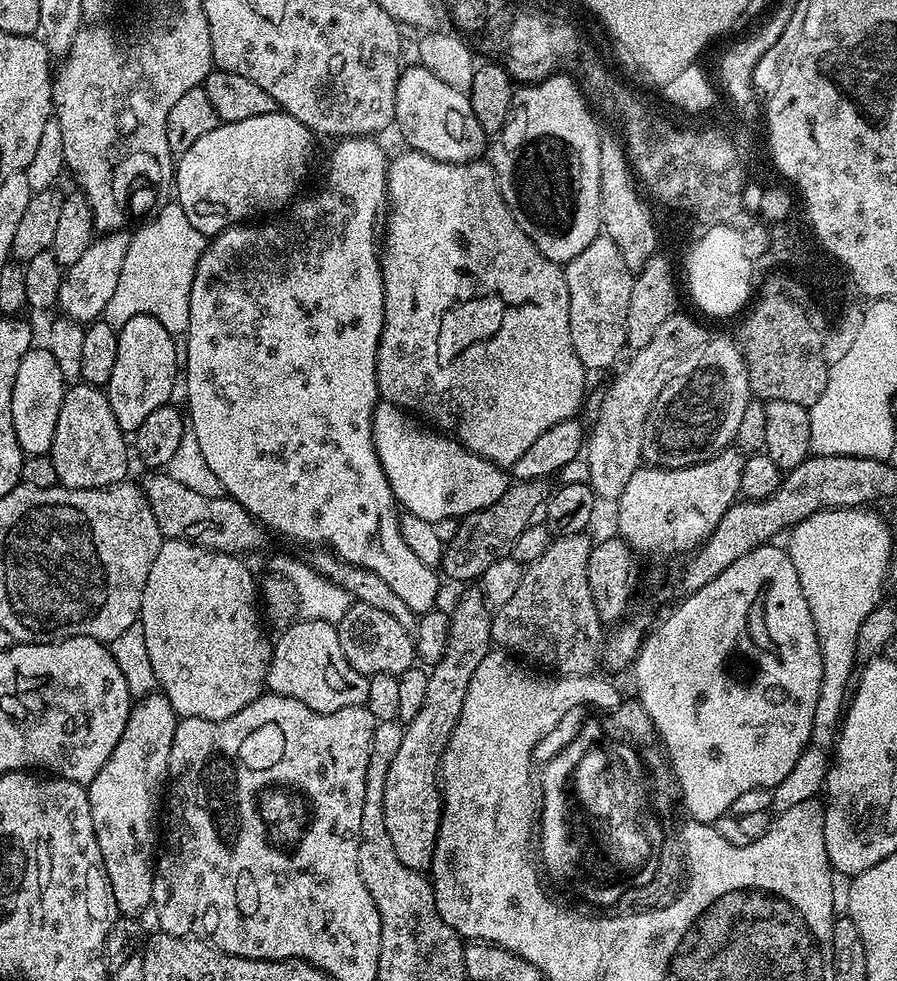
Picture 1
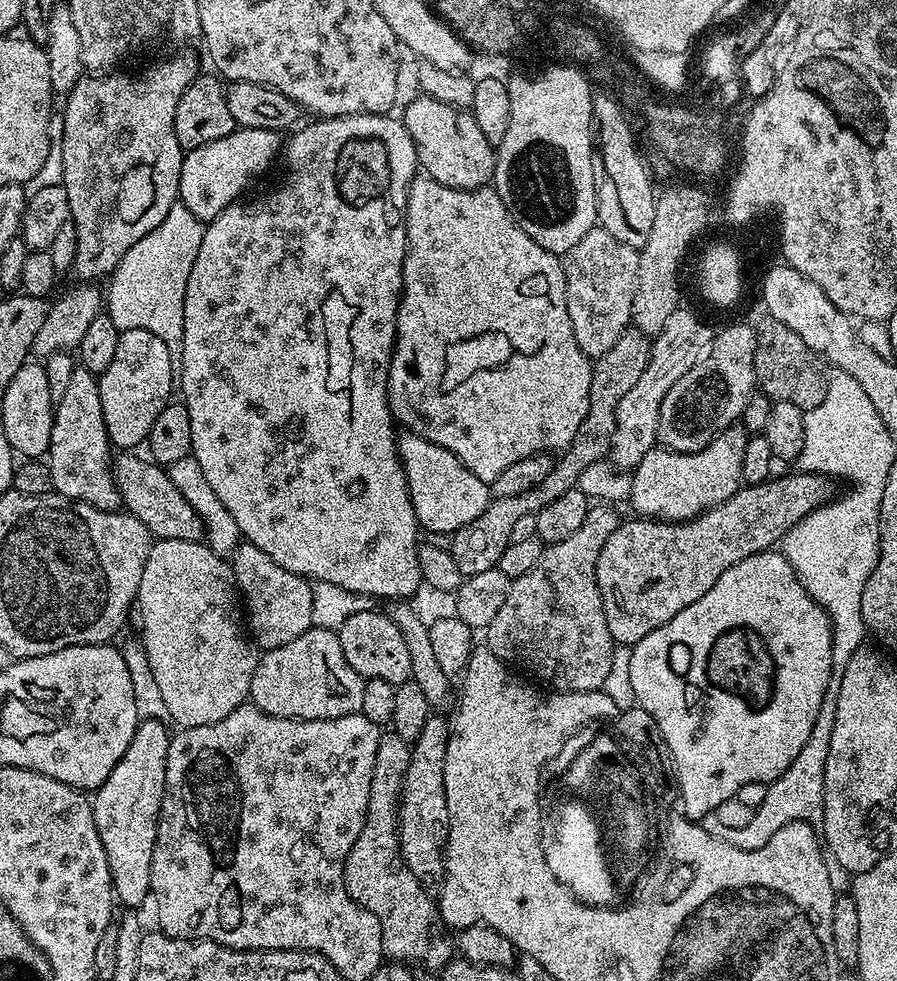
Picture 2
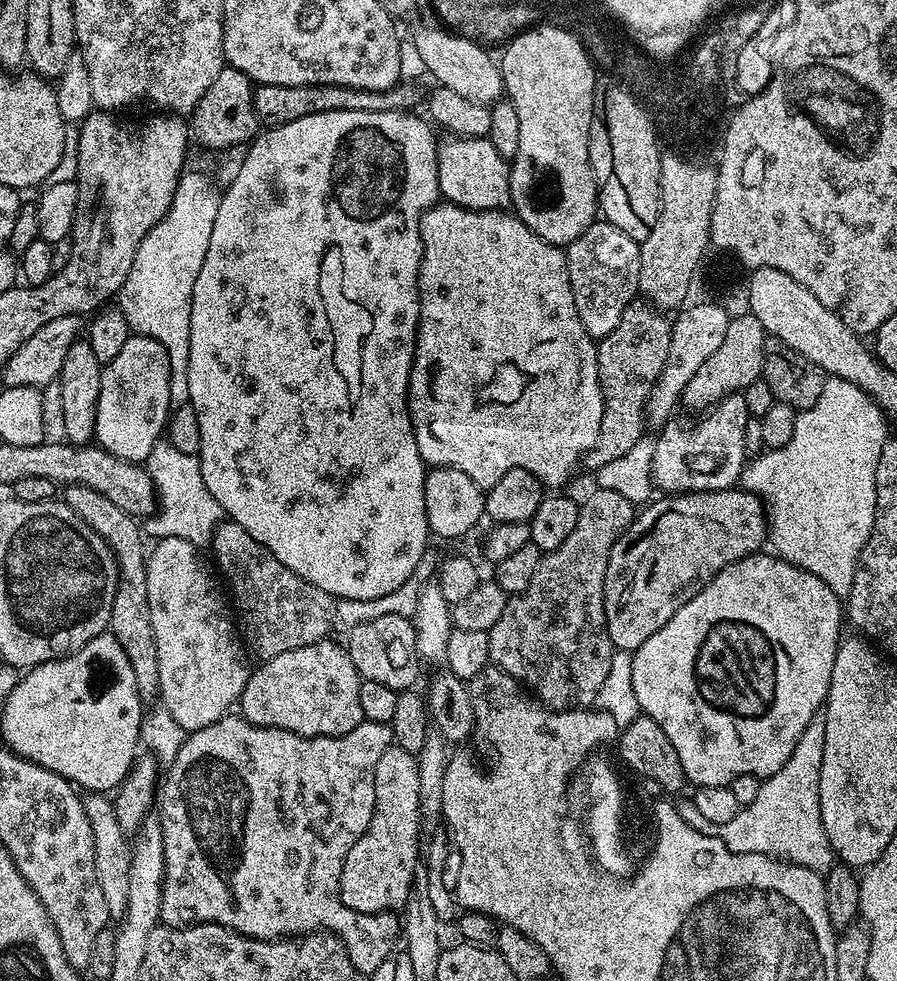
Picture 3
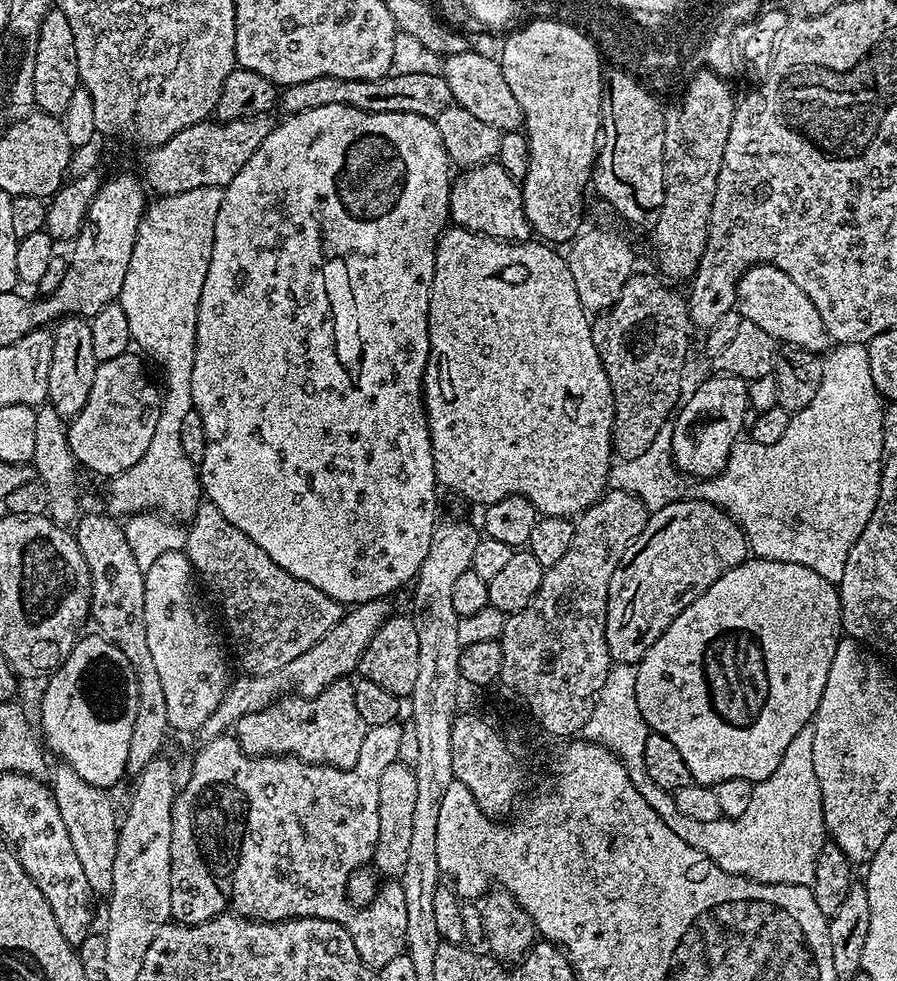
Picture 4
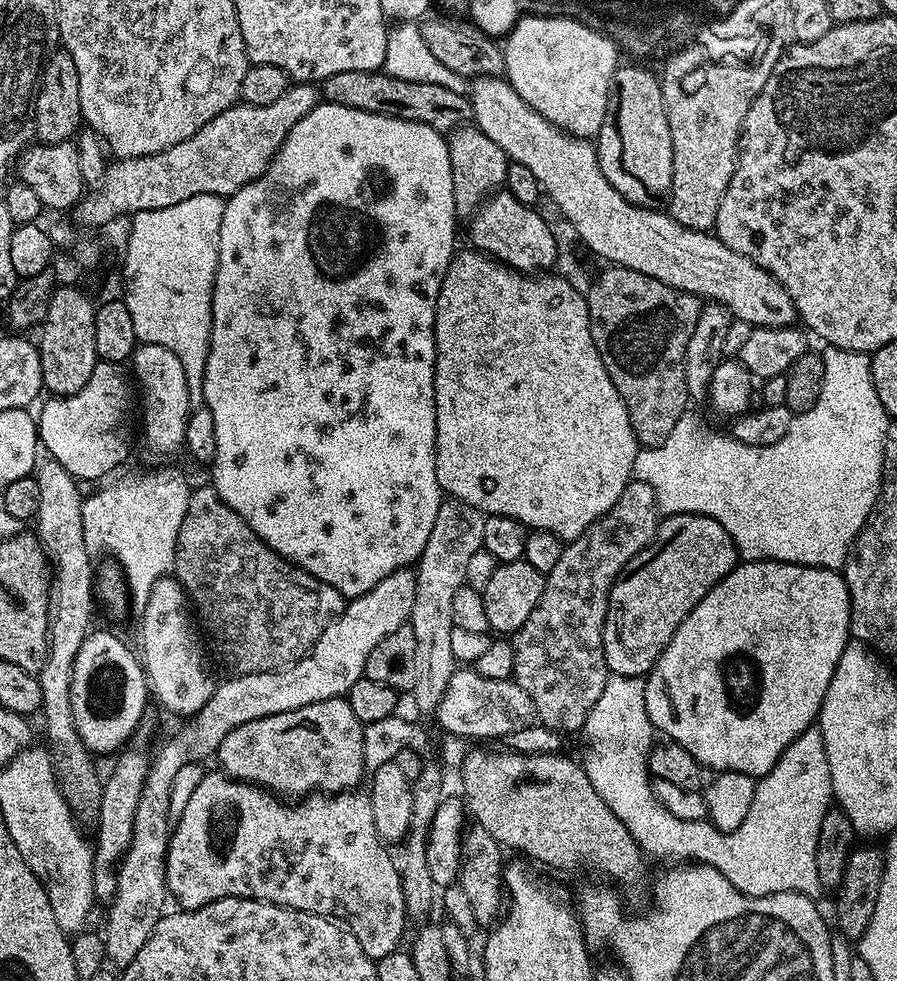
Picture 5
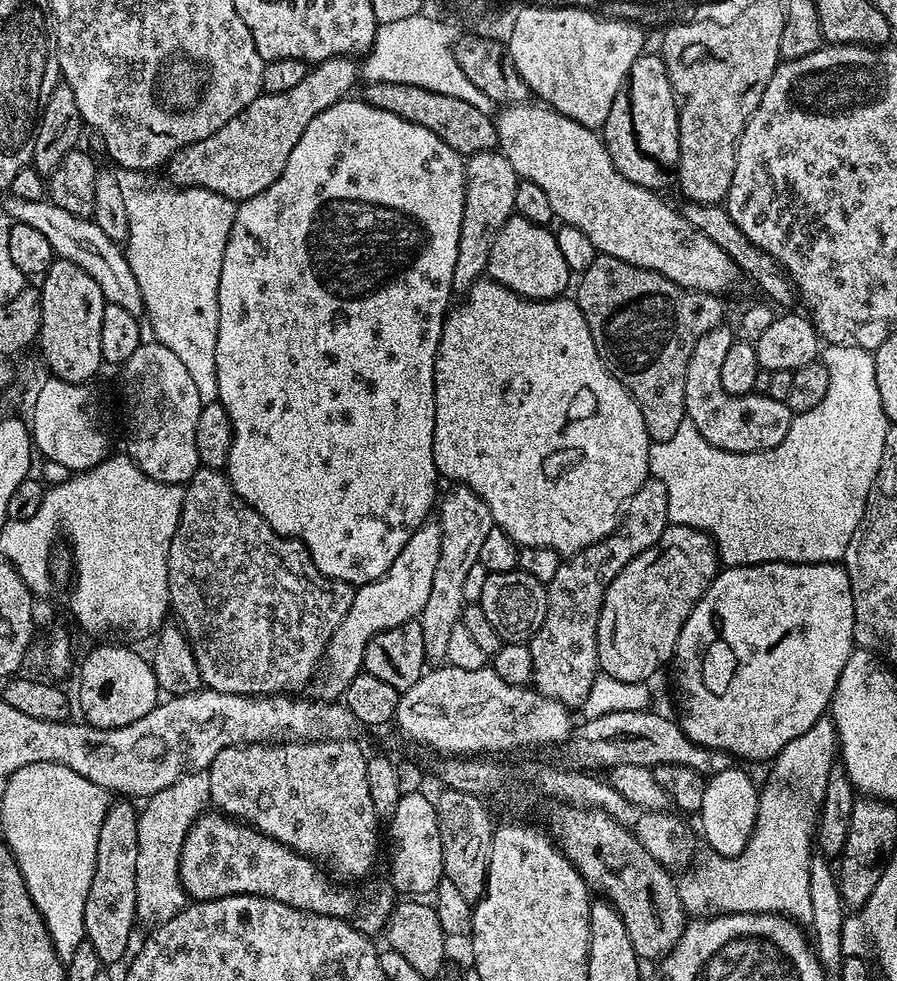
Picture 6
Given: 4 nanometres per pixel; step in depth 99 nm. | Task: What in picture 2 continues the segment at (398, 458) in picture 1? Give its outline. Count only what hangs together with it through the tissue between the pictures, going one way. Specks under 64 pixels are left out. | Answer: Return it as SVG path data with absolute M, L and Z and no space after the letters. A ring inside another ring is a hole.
M404 434L399 437L398 451L408 479L408 493L416 522L421 529L455 534L487 510L490 503L489 485L468 470L457 456L450 454L450 450L421 436Z

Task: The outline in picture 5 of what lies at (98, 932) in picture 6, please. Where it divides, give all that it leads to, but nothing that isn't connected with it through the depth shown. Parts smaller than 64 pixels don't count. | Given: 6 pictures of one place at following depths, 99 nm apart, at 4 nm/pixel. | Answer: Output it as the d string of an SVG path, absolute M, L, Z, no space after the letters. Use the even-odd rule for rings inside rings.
M124 750L119 753L120 758L112 768L109 776L103 777L104 789L100 795L100 809L94 821L96 827L96 840L94 836L94 847L92 849L92 861L94 862L94 897L97 901L111 902L118 890L118 876L120 874L120 863L124 861L125 854L130 850L130 842L134 838L134 814L138 811L138 798L142 796L142 786L146 782L149 761L144 761L140 752L128 752Z

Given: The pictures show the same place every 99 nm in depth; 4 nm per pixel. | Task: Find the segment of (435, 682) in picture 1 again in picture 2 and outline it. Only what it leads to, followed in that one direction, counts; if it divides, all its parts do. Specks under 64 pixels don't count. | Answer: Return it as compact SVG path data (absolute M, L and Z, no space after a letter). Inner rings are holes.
M429 715L426 726L422 726L422 734L418 734L411 745L412 757L400 795L400 853L406 866L410 866L410 874L414 874L420 885L429 890L439 889L444 883L444 847L450 826L444 781L450 724L440 716L443 715Z

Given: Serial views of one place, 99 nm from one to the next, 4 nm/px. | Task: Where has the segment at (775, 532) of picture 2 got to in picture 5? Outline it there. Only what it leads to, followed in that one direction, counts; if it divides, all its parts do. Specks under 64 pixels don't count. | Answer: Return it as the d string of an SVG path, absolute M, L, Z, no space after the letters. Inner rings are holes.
M702 514L664 516L656 537L622 569L608 595L604 657L609 673L647 677L690 610L737 563L730 534L714 518Z

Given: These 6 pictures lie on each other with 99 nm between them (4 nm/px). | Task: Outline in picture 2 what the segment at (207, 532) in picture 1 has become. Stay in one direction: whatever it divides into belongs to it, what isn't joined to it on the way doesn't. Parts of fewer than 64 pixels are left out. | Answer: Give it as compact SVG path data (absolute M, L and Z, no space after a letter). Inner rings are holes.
M120 454L115 457L112 473L116 475L116 485L121 505L138 522L145 524L156 540L199 540L206 536L206 521L200 513L182 498L178 486L170 482L167 471L161 465L140 454Z

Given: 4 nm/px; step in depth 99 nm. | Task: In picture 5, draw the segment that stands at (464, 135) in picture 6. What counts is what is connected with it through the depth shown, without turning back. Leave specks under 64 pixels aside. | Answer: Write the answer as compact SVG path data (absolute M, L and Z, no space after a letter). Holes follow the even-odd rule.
M346 70L342 74L330 74L330 78L322 82L322 96L329 104L402 118L406 122L422 122L422 126L430 126L441 134L465 127L472 120L472 102L465 93L446 90L446 86L434 82L406 82L406 78L394 78L383 70Z

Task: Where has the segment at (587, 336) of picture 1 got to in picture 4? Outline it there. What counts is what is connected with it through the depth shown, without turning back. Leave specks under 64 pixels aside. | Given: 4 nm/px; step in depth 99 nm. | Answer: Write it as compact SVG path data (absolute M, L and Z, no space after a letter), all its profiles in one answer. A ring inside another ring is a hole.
M586 230L577 235L568 250L570 252L567 252L566 259L584 312L590 316L607 312L622 294L622 287L634 274L634 254L631 248L622 239L608 232Z

